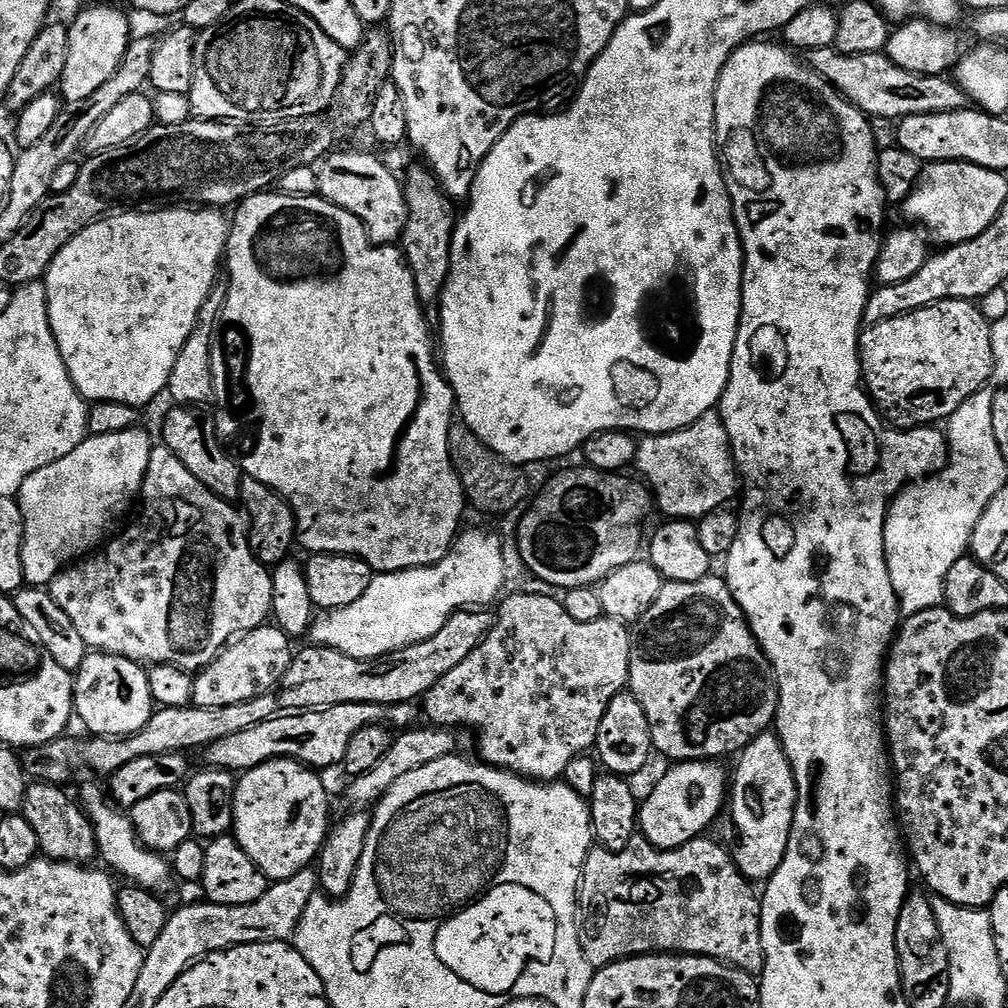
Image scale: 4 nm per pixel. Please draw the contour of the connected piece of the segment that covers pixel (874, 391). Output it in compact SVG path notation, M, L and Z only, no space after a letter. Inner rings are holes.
M943 300L937 304L931 304L925 308L919 308L913 312L902 314L898 318L890 318L886 322L865 327L860 334L860 374L863 387L868 389L868 395L872 398L872 403L880 410L881 416L892 425L893 428L907 430L909 428L926 428L947 422L950 417L966 401L979 392L985 391L987 380L991 381L994 376L992 366L992 343L990 342L990 330L992 329L989 317L984 317L979 312L977 305L970 300Z

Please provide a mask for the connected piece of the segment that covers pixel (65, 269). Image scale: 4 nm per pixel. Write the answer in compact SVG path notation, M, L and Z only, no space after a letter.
M173 206L170 208L158 208L155 210L133 210L119 214L109 214L102 220L95 220L90 226L86 226L50 262L48 275L43 282L48 295L48 313L50 314L50 326L54 338L58 342L58 350L62 354L62 362L66 362L66 370L74 382L76 389L83 394L89 402L126 402L143 406L155 398L159 392L163 393L168 387L170 370L174 370L174 362L178 362L178 354L182 346L186 346L186 338L194 330L198 322L198 314L218 279L222 261L226 256L228 246L228 233L230 220L223 211L215 208L202 208L199 206Z

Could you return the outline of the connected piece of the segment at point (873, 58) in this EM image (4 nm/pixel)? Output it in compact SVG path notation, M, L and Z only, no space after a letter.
M833 46L807 53L806 60L814 71L826 78L826 82L830 82L842 93L845 100L869 118L877 116L899 122L904 117L914 114L957 112L970 104L967 94L955 79L947 75L910 74L910 70L894 66L894 62L890 62L890 58L884 52L847 56Z

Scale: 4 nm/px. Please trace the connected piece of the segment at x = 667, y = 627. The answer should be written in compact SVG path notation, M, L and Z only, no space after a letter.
M710 574L698 582L665 583L662 594L658 594L658 598L654 598L654 606L650 606L650 610L646 610L646 614L642 614L642 618L635 621L631 633L628 688L636 695L638 702L642 702L642 710L646 710L646 722L650 726L653 749L659 755L661 752L668 759L668 762L715 761L720 758L716 756L730 755L729 757L731 757L733 754L739 754L759 732L769 731L773 727L776 711L780 705L780 688L776 685L776 671L772 669L772 663L768 661L767 654L760 649L760 644L754 638L754 634L748 625L748 619L744 617L742 610L736 604L734 594L723 575Z

